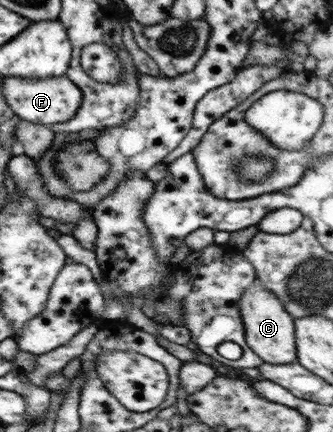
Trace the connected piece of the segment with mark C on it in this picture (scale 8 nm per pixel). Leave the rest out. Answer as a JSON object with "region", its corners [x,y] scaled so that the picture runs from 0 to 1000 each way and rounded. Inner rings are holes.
{"region":[[[769,646],[727,676],[715,711],[724,720],[739,794],[790,838],[814,845],[892,838],[883,738],[823,676],[805,674],[784,650]]]}

